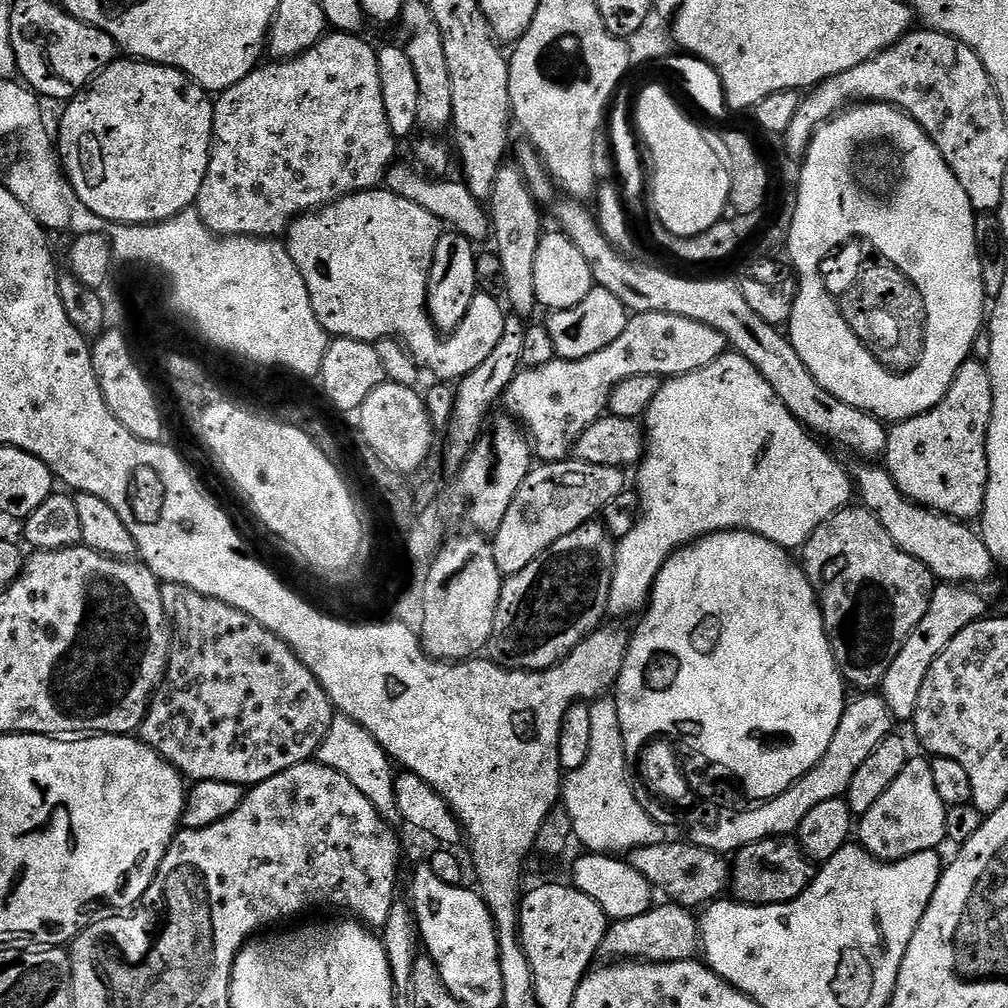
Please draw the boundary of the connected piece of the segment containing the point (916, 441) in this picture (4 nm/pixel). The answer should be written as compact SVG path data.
M969 358L958 370L952 385L940 402L921 416L902 420L891 425L888 434L888 451L886 467L898 490L907 500L929 508L932 512L940 512L953 520L968 522L979 517L984 511L984 495L988 481L988 459L986 458L986 434L992 417L992 387L987 363L980 363Z

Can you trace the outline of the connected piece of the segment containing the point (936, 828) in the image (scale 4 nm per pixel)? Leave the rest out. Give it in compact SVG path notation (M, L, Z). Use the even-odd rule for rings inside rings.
M909 759L902 774L886 786L886 794L882 794L882 798L859 817L858 843L878 860L901 860L903 856L939 849L939 844L945 843L949 807L942 802L934 786L931 763L924 760Z

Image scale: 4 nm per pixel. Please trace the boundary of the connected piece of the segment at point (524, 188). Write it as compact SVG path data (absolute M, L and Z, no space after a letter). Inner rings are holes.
M515 166L498 170L492 196L486 204L490 209L490 240L496 243L496 256L500 259L500 272L504 275L504 288L508 291L507 307L512 307L511 311L515 315L528 318L538 308L534 290L534 254L538 254L538 242L542 235L541 205L534 199L524 176Z

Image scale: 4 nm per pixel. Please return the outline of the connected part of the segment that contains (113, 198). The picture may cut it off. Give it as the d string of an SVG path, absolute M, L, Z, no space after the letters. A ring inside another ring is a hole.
M120 58L101 72L83 92L67 101L64 117L60 120L60 140L58 136L58 153L62 161L62 171L77 199L86 208L93 211L99 219L106 219L114 225L158 224L174 218L180 211L191 209L198 198L198 190L202 190L202 182L206 178L208 159L212 153L212 109L214 100L198 84L192 83L177 68L168 68L164 64L149 64L147 60Z

